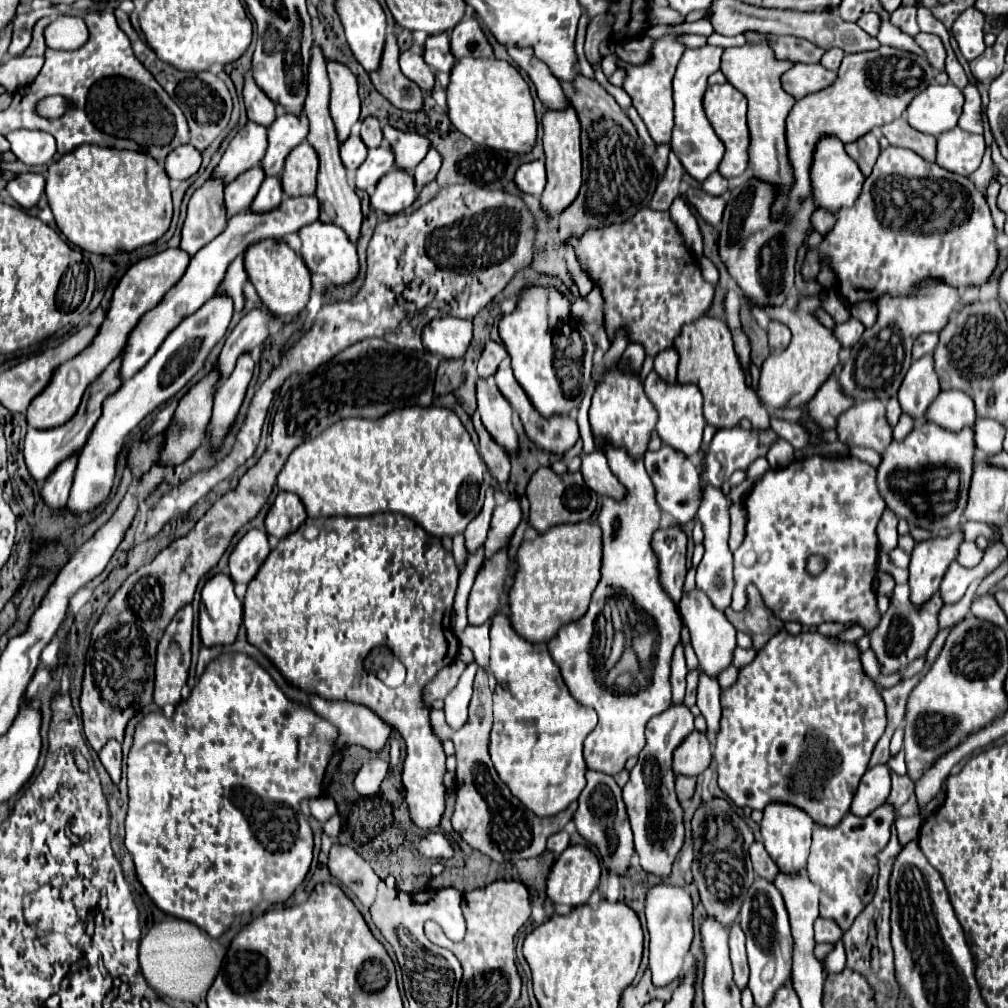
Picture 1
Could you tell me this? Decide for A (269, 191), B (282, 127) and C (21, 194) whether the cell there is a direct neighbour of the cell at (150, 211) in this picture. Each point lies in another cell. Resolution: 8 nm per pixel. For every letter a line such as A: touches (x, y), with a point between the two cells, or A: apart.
A: apart
B: apart
C: touches (44, 185)

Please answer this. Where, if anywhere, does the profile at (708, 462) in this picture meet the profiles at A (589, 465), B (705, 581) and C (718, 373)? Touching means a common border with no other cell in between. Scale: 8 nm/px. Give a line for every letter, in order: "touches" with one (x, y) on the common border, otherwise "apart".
A: apart
B: touches (713, 487)
C: touches (728, 428)

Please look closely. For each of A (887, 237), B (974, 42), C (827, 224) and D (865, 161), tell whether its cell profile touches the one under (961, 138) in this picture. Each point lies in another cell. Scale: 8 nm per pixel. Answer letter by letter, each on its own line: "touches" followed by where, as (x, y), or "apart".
A: touches (952, 171)
B: apart
C: apart
D: apart

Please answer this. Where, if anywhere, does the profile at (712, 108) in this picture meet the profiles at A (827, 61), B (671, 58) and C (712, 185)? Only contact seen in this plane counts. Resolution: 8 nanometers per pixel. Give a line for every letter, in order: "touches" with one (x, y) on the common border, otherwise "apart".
A: apart
B: apart
C: touches (723, 176)

